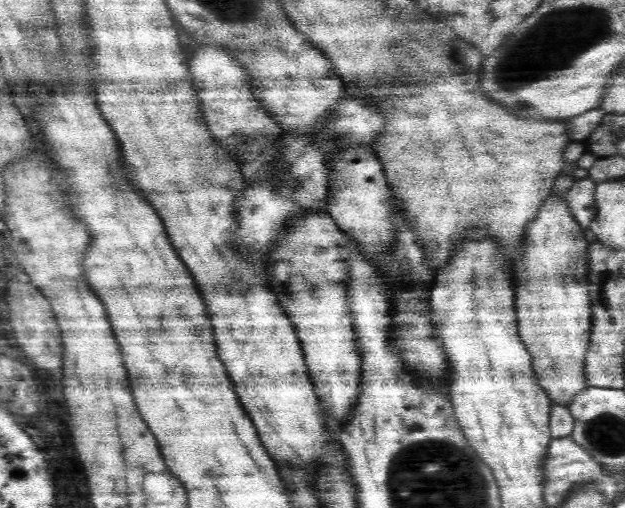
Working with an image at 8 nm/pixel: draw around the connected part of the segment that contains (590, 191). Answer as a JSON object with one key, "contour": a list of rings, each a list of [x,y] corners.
{"contour":[[[589,176],[577,180],[565,193],[565,201],[569,205],[571,215],[583,228],[589,228],[596,215],[593,199],[596,192],[596,182]]]}

